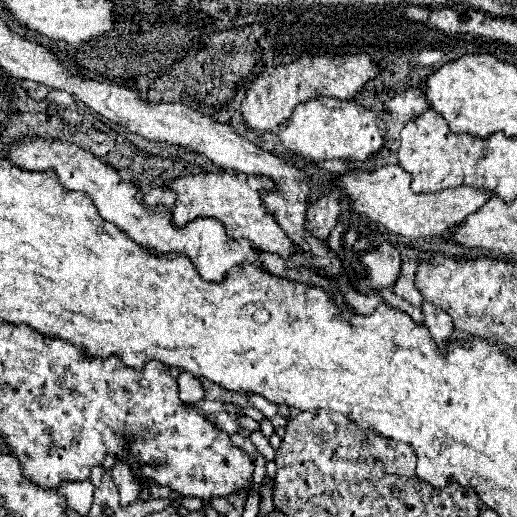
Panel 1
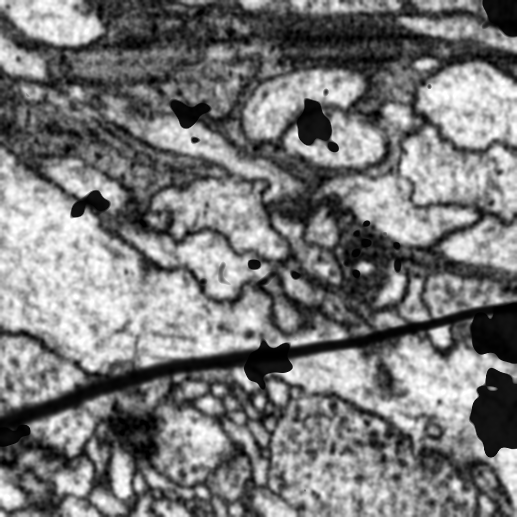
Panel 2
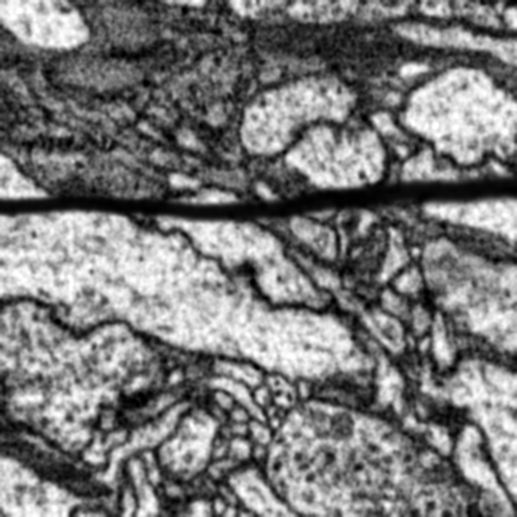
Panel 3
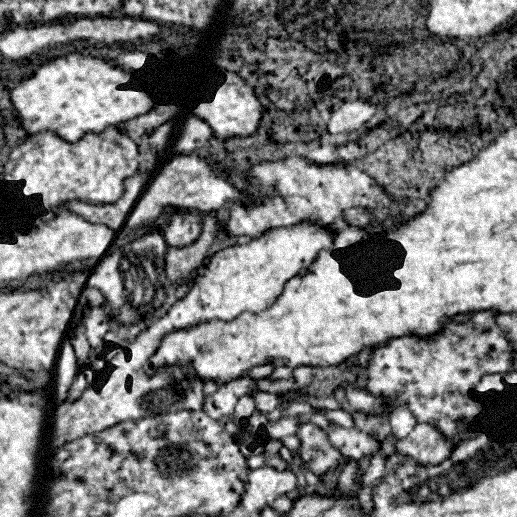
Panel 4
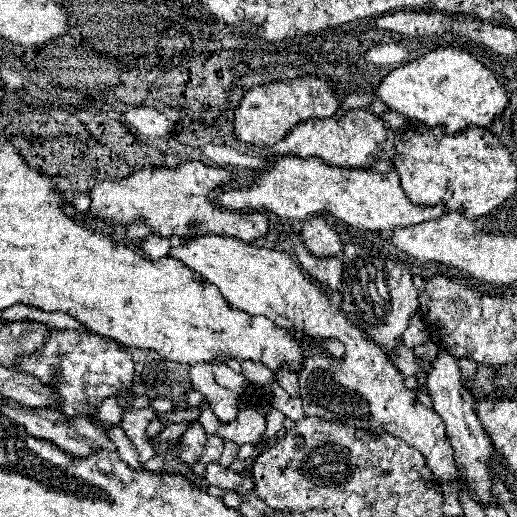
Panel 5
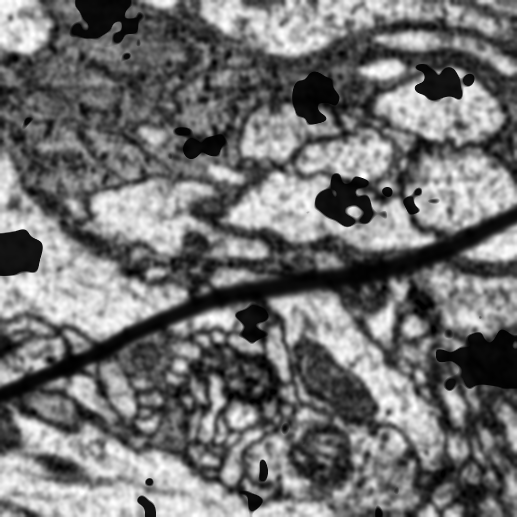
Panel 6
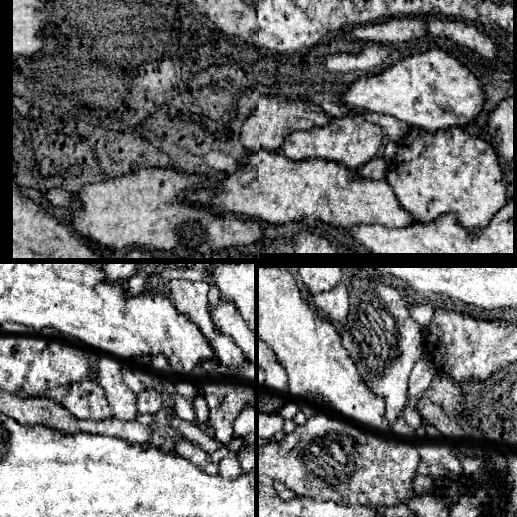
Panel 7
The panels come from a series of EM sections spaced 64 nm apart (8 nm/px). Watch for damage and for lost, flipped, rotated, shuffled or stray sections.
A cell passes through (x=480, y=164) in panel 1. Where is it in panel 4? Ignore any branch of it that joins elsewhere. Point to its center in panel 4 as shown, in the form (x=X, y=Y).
(x=44, y=173)

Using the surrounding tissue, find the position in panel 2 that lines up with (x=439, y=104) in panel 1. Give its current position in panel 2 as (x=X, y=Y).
(x=442, y=114)

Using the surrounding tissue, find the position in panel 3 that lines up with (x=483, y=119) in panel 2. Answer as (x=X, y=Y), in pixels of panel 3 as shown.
(x=482, y=133)

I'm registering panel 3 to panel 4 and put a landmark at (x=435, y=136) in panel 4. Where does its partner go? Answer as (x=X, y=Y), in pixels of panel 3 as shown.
(x=70, y=158)

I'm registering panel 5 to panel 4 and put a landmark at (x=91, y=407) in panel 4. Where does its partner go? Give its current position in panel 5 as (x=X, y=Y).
(x=406, y=413)

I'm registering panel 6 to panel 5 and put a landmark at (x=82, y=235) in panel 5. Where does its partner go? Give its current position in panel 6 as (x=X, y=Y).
(x=88, y=249)

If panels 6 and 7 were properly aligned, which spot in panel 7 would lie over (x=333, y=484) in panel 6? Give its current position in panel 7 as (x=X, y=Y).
(x=339, y=486)

